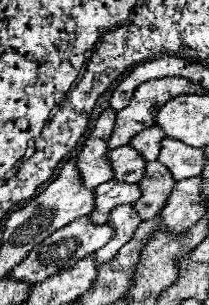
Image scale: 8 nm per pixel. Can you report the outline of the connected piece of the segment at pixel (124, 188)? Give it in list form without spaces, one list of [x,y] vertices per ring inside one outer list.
[[[111,179],[111,181],[95,187],[95,197],[97,197],[97,205],[95,205],[95,211],[89,217],[93,217],[93,221],[97,221],[97,225],[101,225],[101,223],[109,221],[109,213],[117,205],[137,201],[141,197],[141,189],[139,189],[137,183],[129,185],[129,183]]]

